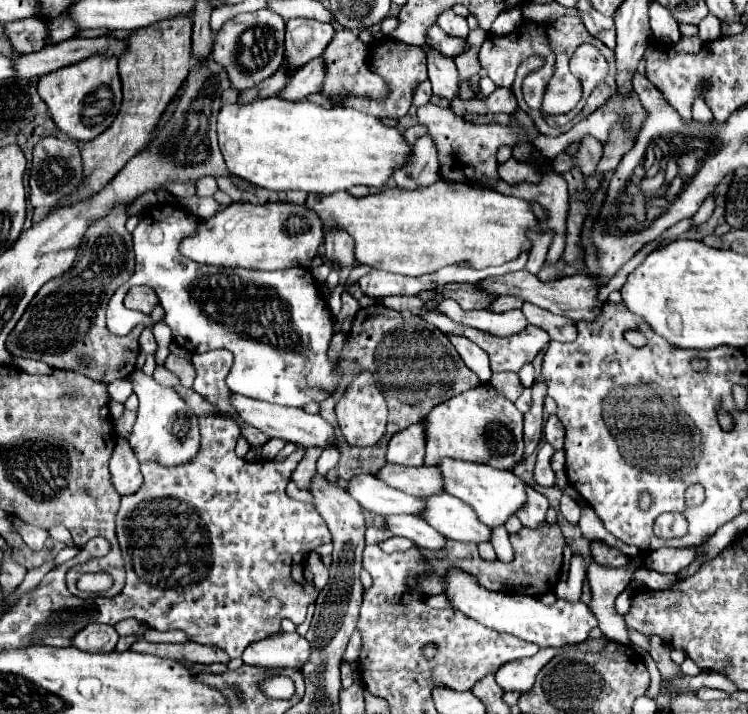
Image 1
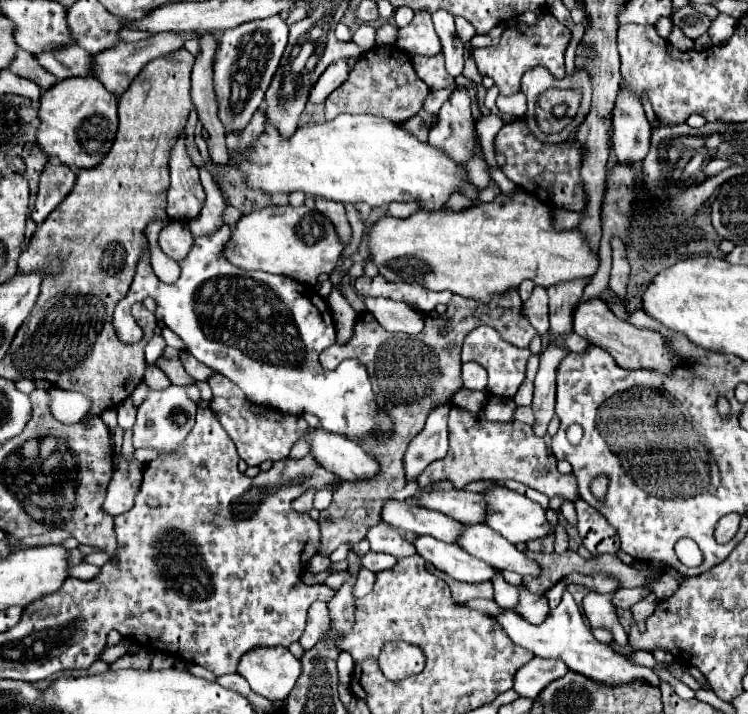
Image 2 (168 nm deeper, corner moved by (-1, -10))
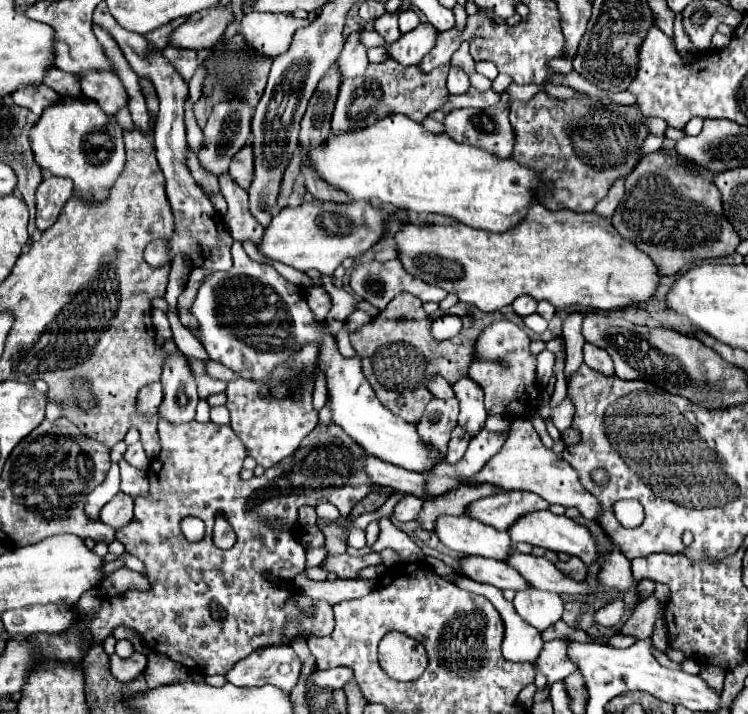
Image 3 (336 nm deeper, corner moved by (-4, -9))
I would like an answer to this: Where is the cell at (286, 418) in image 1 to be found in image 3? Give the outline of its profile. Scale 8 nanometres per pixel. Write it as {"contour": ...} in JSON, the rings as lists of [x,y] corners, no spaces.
{"contour":[[[371,454],[363,456],[363,470],[365,470],[367,478],[379,486],[389,486],[397,492],[407,492],[407,494],[413,494],[417,498],[427,500],[425,480],[421,478],[421,474],[417,474],[413,470],[393,466],[385,460],[371,456]]]}

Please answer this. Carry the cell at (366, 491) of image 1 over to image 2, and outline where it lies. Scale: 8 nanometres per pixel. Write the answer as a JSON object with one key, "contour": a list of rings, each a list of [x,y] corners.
{"contour":[[[386,501],[382,507],[382,519],[388,525],[392,525],[394,529],[404,529],[404,531],[410,531],[416,535],[430,535],[444,543],[458,543],[458,535],[462,535],[462,527],[464,527],[460,521],[450,519],[444,513],[438,513],[438,511],[432,511],[426,507],[416,507],[406,501]]]}

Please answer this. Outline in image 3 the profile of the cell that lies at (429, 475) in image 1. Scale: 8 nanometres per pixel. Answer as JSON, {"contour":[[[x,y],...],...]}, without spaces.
{"contour":[[[505,492],[471,502],[465,514],[495,530],[507,530],[521,514],[545,508],[547,502],[533,492]]]}

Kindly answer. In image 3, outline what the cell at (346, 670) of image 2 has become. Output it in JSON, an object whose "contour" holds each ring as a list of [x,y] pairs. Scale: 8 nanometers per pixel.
{"contour":[[[337,666],[329,670],[319,670],[315,674],[315,682],[319,686],[329,686],[329,688],[343,688],[349,680],[353,678],[353,670],[347,666]]]}

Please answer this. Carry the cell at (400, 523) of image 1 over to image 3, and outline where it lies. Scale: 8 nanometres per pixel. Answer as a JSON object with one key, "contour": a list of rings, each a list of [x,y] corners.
{"contour":[[[463,556],[459,560],[459,566],[461,566],[463,576],[481,584],[497,586],[501,590],[505,588],[523,590],[529,586],[515,568],[507,566],[507,562],[501,562],[501,560],[481,558],[481,556]]]}

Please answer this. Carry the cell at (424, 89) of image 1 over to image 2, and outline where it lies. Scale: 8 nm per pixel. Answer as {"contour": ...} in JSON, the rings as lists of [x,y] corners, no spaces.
{"contour":[[[452,83],[452,85],[450,85],[450,87],[446,87],[446,89],[430,91],[430,93],[428,93],[428,97],[426,97],[426,101],[424,101],[424,109],[436,115],[436,113],[440,111],[440,107],[446,103],[446,99],[450,99],[450,95],[452,95],[452,91],[454,91],[454,87],[458,87],[458,85],[456,85],[456,83]]]}

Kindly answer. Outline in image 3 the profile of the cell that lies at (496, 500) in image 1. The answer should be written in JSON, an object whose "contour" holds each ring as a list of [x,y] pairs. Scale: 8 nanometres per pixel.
{"contour":[[[539,510],[539,512],[531,512],[525,514],[521,518],[517,518],[511,526],[509,526],[509,536],[513,546],[519,542],[527,542],[531,546],[541,546],[553,552],[567,552],[571,556],[579,556],[585,564],[591,564],[597,560],[597,546],[589,534],[589,530],[577,522],[573,522],[567,516],[555,516],[549,510]]]}

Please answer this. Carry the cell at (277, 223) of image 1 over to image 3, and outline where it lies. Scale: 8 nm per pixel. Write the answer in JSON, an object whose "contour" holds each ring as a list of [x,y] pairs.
{"contour":[[[303,202],[295,208],[287,206],[271,218],[269,226],[265,226],[261,242],[257,244],[257,250],[267,260],[287,264],[299,272],[315,268],[325,276],[333,276],[333,272],[345,258],[355,258],[357,254],[365,254],[371,250],[371,246],[383,236],[385,218],[389,218],[387,210],[375,210],[369,202]]]}

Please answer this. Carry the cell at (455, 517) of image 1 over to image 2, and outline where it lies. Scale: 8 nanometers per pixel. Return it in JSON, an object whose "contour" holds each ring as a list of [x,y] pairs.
{"contour":[[[464,525],[458,545],[470,555],[490,563],[492,567],[498,567],[500,571],[514,571],[522,577],[540,575],[540,565],[534,559],[526,557],[488,525]]]}

